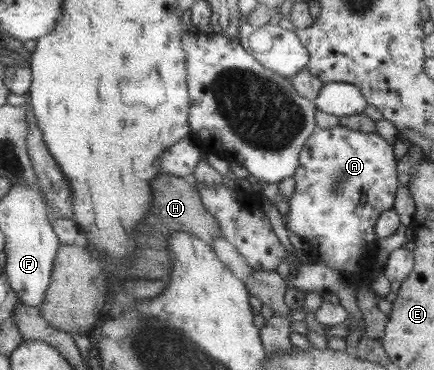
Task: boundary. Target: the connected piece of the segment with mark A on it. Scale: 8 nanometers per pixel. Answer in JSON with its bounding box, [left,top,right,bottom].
[285,126,399,286]

